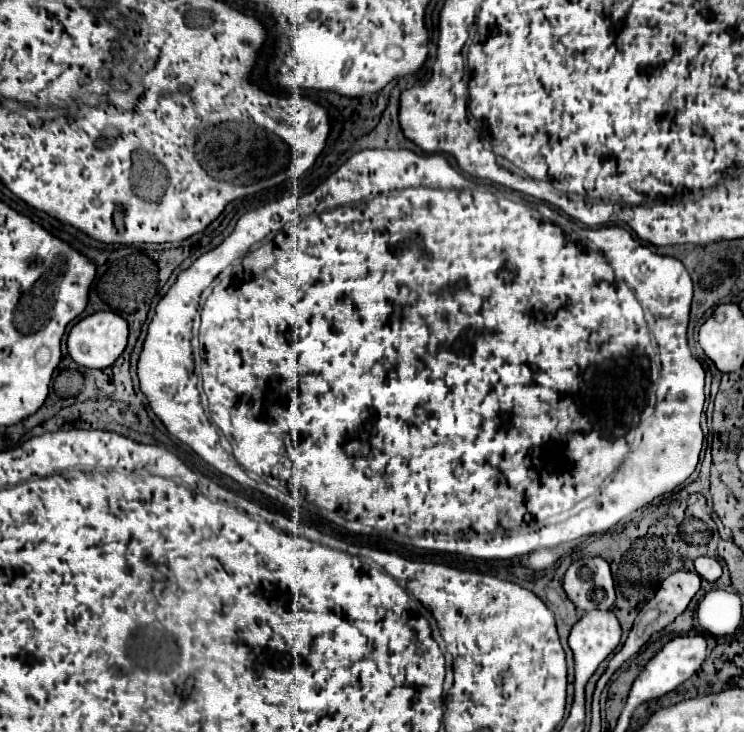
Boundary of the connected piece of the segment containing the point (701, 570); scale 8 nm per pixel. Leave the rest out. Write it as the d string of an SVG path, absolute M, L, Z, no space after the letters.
M706 556L696 558L696 560L694 560L694 568L696 568L696 572L700 574L700 578L704 578L704 580L708 580L708 582L716 582L716 580L722 576L722 566L720 566L720 562L714 560L714 558L706 558Z

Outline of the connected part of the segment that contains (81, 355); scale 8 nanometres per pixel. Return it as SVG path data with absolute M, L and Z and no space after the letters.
M94 312L82 318L68 334L68 352L74 362L88 368L108 368L124 352L128 344L128 324L116 312Z

